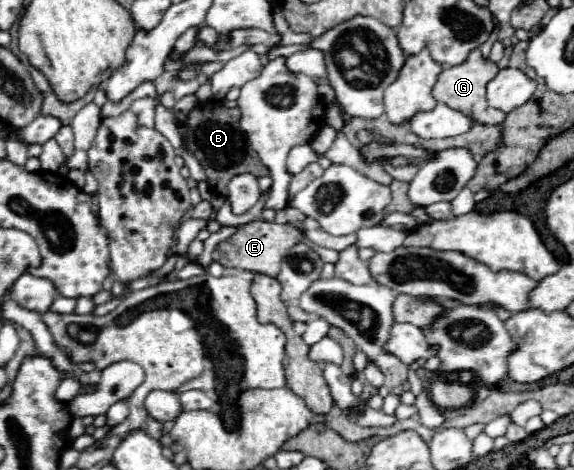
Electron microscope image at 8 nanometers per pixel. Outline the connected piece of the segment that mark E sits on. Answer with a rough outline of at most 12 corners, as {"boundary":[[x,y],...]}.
{"boundary":[[250,221],[218,243],[224,267],[276,277],[302,241],[292,225]]}

